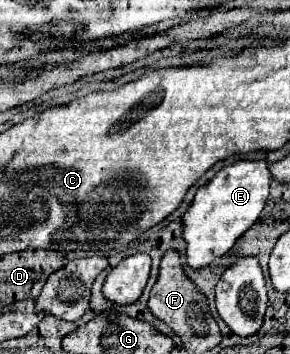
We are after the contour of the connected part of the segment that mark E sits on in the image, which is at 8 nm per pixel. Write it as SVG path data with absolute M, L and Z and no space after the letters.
M239 159L223 167L207 185L199 187L193 203L183 215L183 239L187 243L187 263L193 269L211 265L219 255L225 255L237 237L241 237L259 217L269 195L269 167L263 159Z

